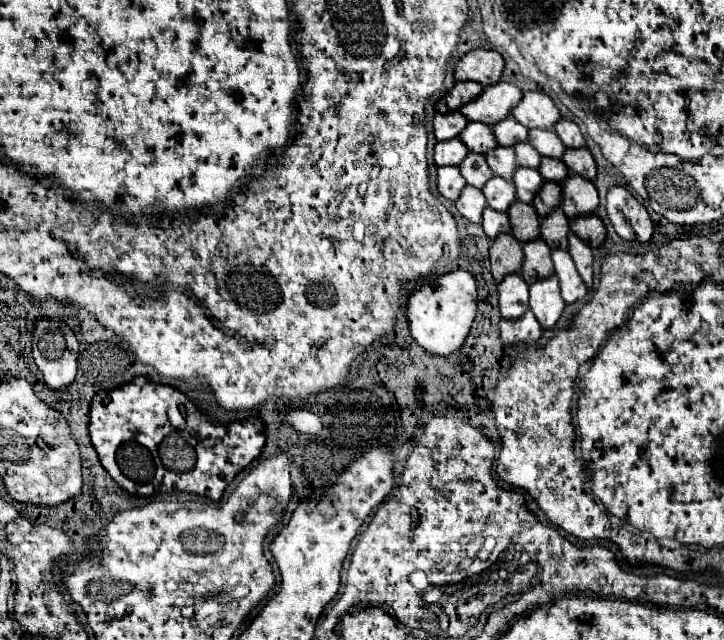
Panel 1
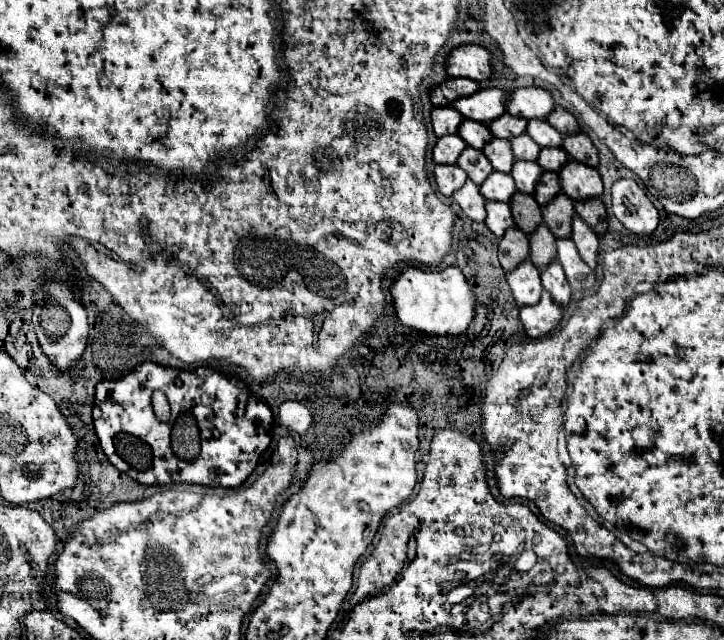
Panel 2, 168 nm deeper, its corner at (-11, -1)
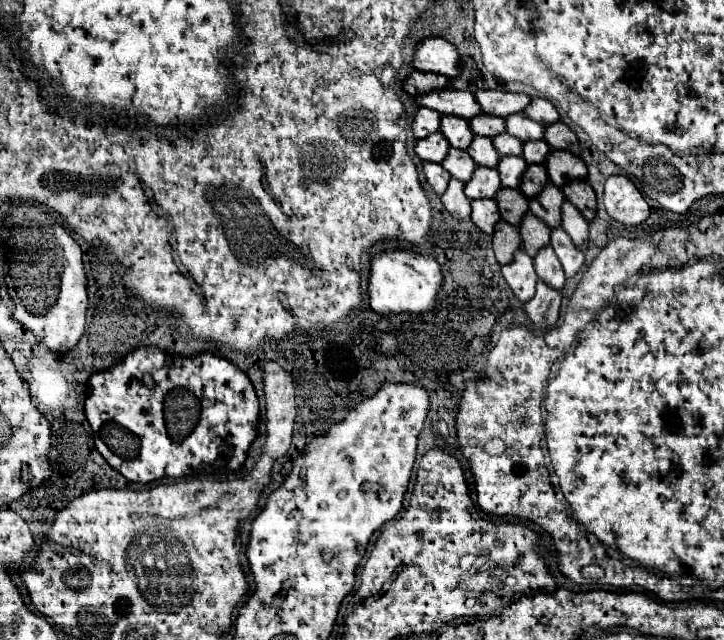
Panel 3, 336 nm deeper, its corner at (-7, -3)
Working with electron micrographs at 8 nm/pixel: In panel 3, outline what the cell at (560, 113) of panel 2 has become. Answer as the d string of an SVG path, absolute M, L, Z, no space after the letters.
M531 98L531 104L523 110L525 116L529 116L531 120L547 126L559 120L559 114L555 110L555 106L547 100L547 98Z

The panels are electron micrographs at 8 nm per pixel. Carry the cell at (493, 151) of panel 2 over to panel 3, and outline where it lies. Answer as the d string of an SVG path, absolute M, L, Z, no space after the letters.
M473 136L473 142L469 144L467 154L471 154L473 162L479 166L497 168L497 164L499 164L499 154L497 154L491 138L487 138L487 136Z

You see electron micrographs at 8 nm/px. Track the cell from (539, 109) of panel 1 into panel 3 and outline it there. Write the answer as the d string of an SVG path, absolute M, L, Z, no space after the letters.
M479 90L475 92L475 100L479 100L479 106L483 108L485 114L501 116L501 118L521 112L531 102L527 94L497 92L497 90Z

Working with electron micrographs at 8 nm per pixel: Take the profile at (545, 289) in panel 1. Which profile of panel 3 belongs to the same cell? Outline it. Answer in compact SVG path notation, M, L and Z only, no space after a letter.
M547 244L547 246L543 246L539 250L539 254L533 258L533 264L535 264L537 276L543 282L547 282L549 286L553 286L557 290L563 288L563 284L565 284L565 272L563 272L561 262L559 262L557 254L553 252L551 244Z

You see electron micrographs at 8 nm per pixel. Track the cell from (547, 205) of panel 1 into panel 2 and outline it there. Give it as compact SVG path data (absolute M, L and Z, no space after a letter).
M545 172L535 188L535 200L545 206L547 202L551 202L551 198L555 198L561 192L559 186L559 176L555 172Z

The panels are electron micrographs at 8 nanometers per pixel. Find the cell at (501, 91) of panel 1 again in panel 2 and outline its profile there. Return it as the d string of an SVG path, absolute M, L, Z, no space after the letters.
M481 88L479 92L467 98L455 100L453 108L459 110L469 120L489 124L507 112L507 102L509 102L509 92L501 88Z

